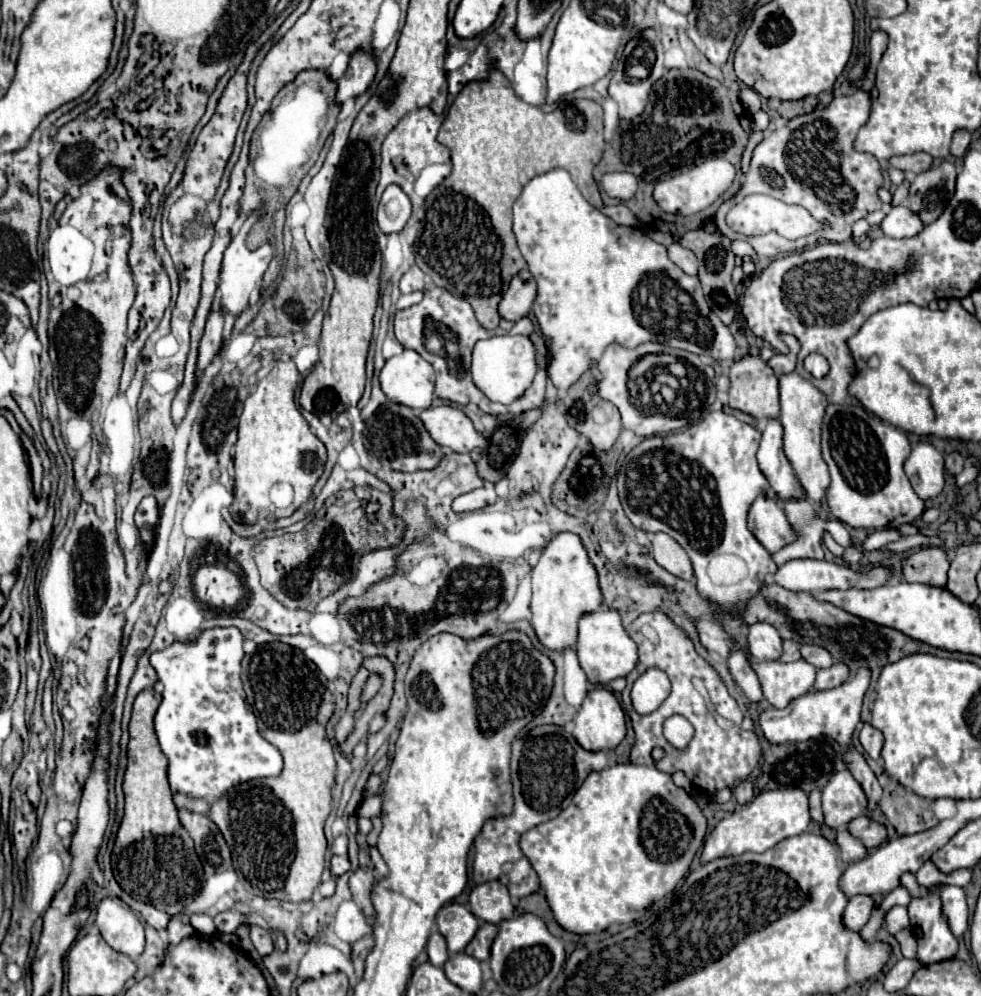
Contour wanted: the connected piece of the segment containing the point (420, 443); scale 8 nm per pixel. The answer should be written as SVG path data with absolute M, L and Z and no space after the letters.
M398 405L394 411L380 409L366 421L366 427L368 427L370 451L374 451L374 455L382 457L384 461L388 461L388 465L394 471L412 473L412 471L422 471L422 469L434 469L442 457L442 449L428 435L418 415L408 407Z

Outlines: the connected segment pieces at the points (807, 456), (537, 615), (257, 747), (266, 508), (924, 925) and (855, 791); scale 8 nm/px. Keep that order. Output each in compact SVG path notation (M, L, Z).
M794 371L788 375L780 375L778 379L780 379L780 415L778 417L784 427L784 453L794 469L796 479L800 481L806 493L806 499L820 505L830 485L828 465L820 453L820 423L822 423L828 401L810 381L804 381Z
M564 531L558 533L544 549L536 567L532 567L532 627L544 647L564 651L568 645L576 645L576 625L582 613L600 609L602 593L598 585L598 573L588 557L588 551L580 535Z
M212 627L204 629L196 641L174 641L150 655L150 663L164 685L154 727L168 759L172 793L214 803L240 783L276 777L282 771L282 755L260 735L256 715L242 689L242 641L244 637L236 627Z
M278 359L272 371L258 381L256 391L244 401L234 455L236 503L232 503L232 515L238 521L256 523L260 519L292 515L310 499L312 487L324 471L326 447L310 431L308 421L294 403L296 385L298 369L294 361Z
M934 885L924 897L912 899L908 905L910 929L918 939L918 957L926 965L954 957L958 951L958 941L942 913L942 889L942 885Z
M848 769L836 773L822 789L824 823L834 829L844 829L852 819L866 813L866 797L860 783Z

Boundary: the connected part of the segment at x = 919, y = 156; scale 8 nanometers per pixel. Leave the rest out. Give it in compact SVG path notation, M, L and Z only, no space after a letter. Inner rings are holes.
M912 153L912 155L896 155L890 159L890 165L902 171L914 171L922 173L924 169L930 169L934 159L928 153Z

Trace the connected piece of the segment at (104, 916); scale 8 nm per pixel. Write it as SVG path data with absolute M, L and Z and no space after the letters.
M106 897L98 905L96 925L104 941L118 953L138 959L144 951L144 925L138 915L114 899Z

